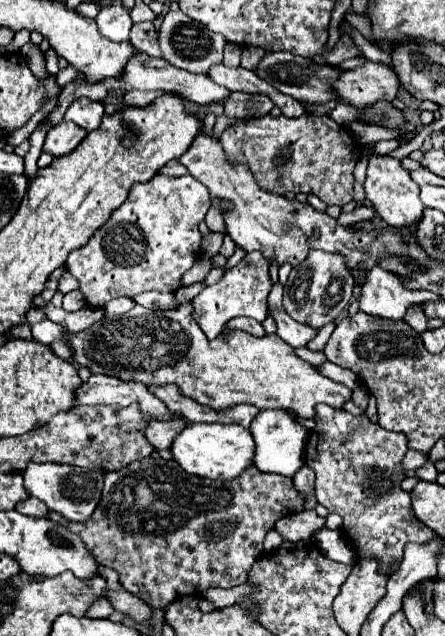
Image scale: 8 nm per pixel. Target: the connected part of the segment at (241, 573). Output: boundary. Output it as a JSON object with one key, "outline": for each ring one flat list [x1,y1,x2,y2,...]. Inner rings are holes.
{"outline":[[147,457,145,461,135,461,119,471,105,473,103,501,97,505,89,521,67,521,65,517,59,517,59,513,49,513,49,519,67,525,79,535,99,565,111,567,119,573,121,585,127,591,139,595,155,609,165,609,171,601,183,595,201,595,209,587,243,585,251,565,263,553,267,529,273,529,289,509,293,509,293,513,303,511,303,505,305,499,293,487,291,477,261,473,251,467,243,477,235,477,235,481,211,481,185,473,173,459,163,461],[215,523,223,525,221,533,215,531]]}

